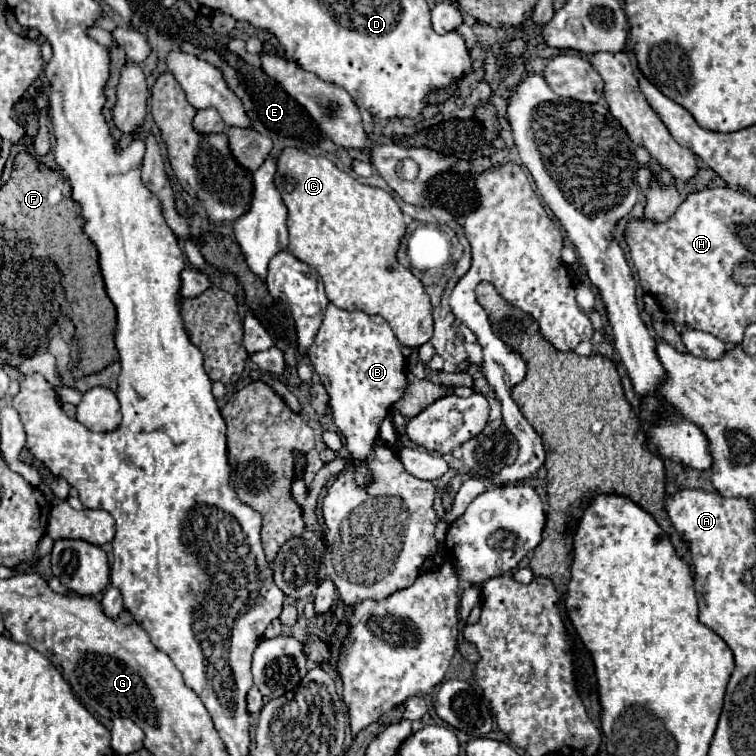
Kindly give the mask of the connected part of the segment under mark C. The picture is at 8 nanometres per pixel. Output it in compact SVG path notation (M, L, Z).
M286 147L280 151L276 161L274 185L280 191L282 201L288 209L288 251L296 259L318 271L326 285L328 299L336 307L346 311L360 309L368 315L382 315L390 323L394 335L402 345L420 347L430 341L434 329L430 297L424 291L420 279L414 277L412 271L402 267L396 259L398 245L406 233L404 215L396 199L378 187L362 185L352 175L338 169L330 159L308 155L296 147Z

